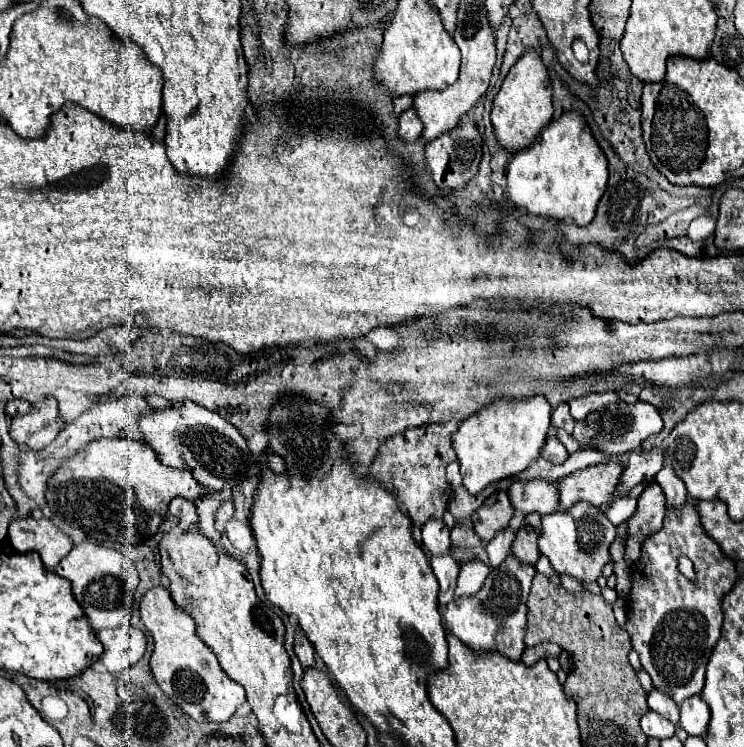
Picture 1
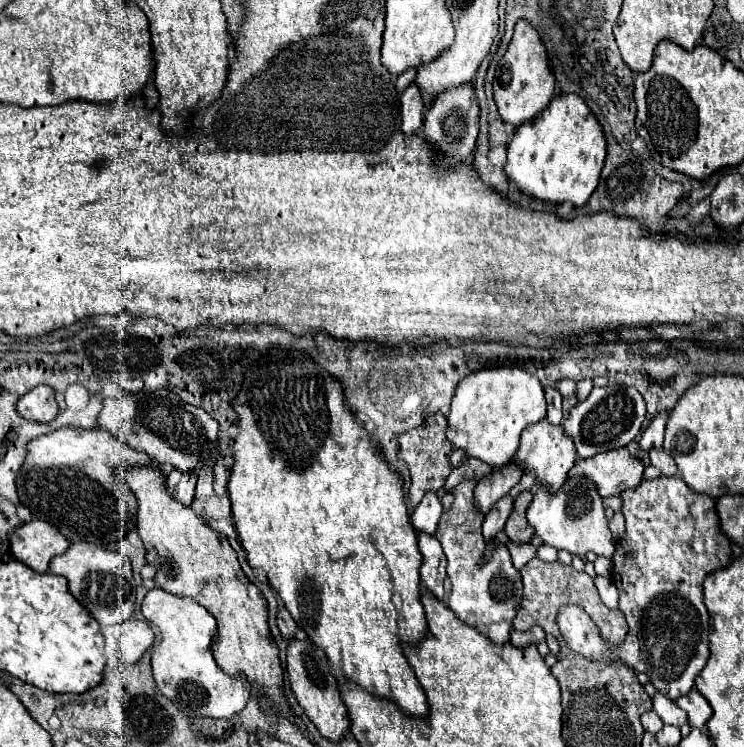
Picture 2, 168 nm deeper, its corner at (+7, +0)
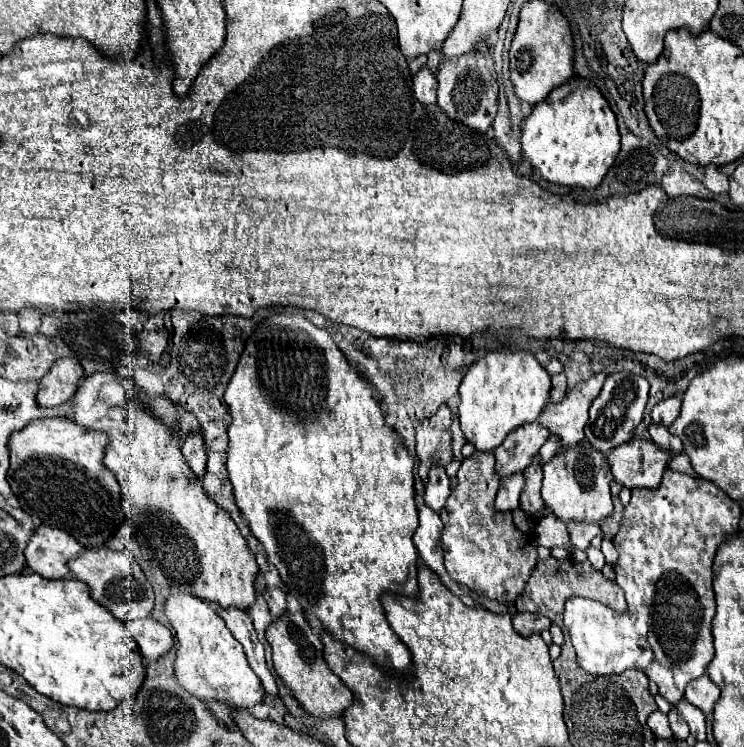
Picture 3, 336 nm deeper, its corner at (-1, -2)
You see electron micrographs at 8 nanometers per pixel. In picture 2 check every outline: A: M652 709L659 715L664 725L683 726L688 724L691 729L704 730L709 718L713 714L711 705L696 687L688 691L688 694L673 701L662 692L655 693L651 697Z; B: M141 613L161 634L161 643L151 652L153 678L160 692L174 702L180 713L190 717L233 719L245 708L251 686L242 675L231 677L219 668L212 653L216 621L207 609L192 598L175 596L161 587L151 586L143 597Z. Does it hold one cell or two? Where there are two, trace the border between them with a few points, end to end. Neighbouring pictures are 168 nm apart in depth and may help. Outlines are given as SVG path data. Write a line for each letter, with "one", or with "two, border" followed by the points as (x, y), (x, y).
A: two, border (676, 701), (675, 703), (686, 714), (688, 723)
B: one

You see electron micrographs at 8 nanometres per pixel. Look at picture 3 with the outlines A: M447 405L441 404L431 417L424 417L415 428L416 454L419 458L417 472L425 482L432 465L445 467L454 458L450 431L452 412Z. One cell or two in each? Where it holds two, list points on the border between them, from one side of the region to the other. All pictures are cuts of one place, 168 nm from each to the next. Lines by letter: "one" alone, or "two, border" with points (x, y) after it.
A: one

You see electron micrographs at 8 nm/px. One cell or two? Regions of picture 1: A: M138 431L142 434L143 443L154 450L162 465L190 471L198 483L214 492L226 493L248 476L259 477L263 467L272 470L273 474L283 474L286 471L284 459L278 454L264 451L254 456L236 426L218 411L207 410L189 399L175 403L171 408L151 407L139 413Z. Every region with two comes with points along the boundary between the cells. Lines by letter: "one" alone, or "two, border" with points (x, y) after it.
A: one

